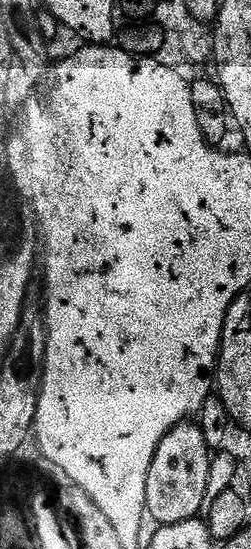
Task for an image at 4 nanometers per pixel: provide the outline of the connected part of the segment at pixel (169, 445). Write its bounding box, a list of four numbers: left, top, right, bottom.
[145,421,213,526]

